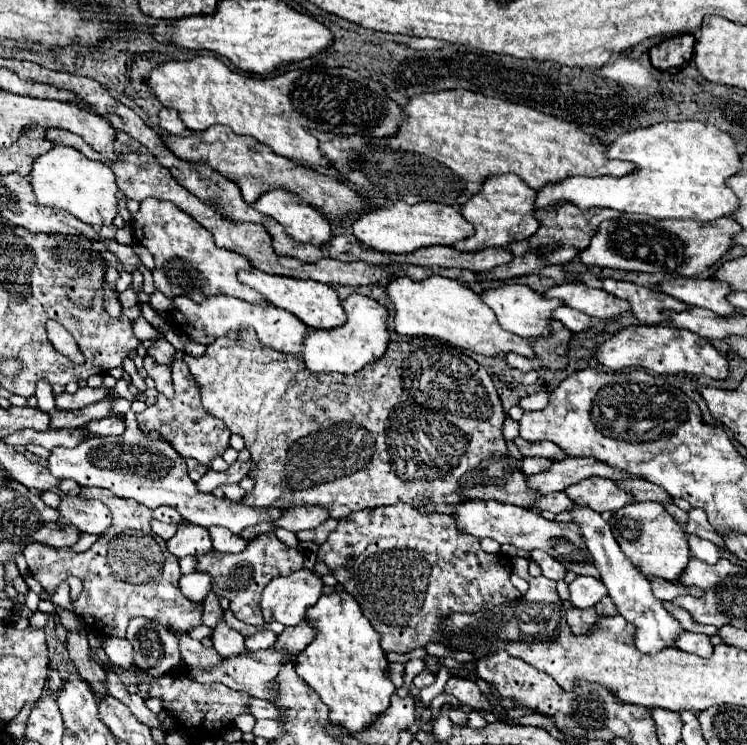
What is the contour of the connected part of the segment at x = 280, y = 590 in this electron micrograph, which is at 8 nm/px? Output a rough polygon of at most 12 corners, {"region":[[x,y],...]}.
{"region":[[305,567],[263,591],[263,617],[297,625],[323,579]]}

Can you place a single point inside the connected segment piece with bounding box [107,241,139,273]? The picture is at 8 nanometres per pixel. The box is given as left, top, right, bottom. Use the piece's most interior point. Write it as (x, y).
(126, 255)

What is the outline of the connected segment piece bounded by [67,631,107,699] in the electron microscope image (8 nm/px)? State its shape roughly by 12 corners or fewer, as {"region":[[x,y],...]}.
{"region":[[71,633],[69,657],[97,699],[107,697],[99,667],[87,637]]}

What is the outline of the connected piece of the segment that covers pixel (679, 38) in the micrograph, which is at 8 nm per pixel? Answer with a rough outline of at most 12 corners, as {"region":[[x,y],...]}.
{"region":[[669,37],[649,51],[659,71],[675,73],[693,59],[695,37]]}

